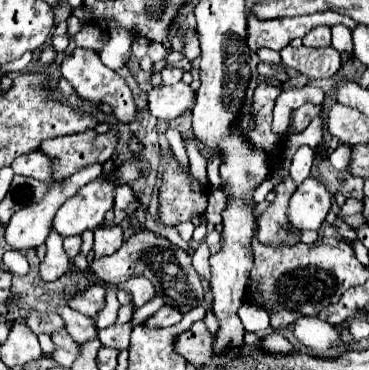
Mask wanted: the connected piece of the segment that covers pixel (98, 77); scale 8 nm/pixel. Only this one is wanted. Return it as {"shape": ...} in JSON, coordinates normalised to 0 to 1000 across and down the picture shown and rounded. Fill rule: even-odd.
{"shape":[[[209,127],[165,170],[163,189],[168,205],[203,238],[203,249],[252,281],[295,281],[306,292],[306,308],[322,330],[355,335],[371,314],[371,281],[355,259],[355,243],[339,238],[339,216],[301,184],[279,178],[268,162],[268,146],[252,135]]]}

